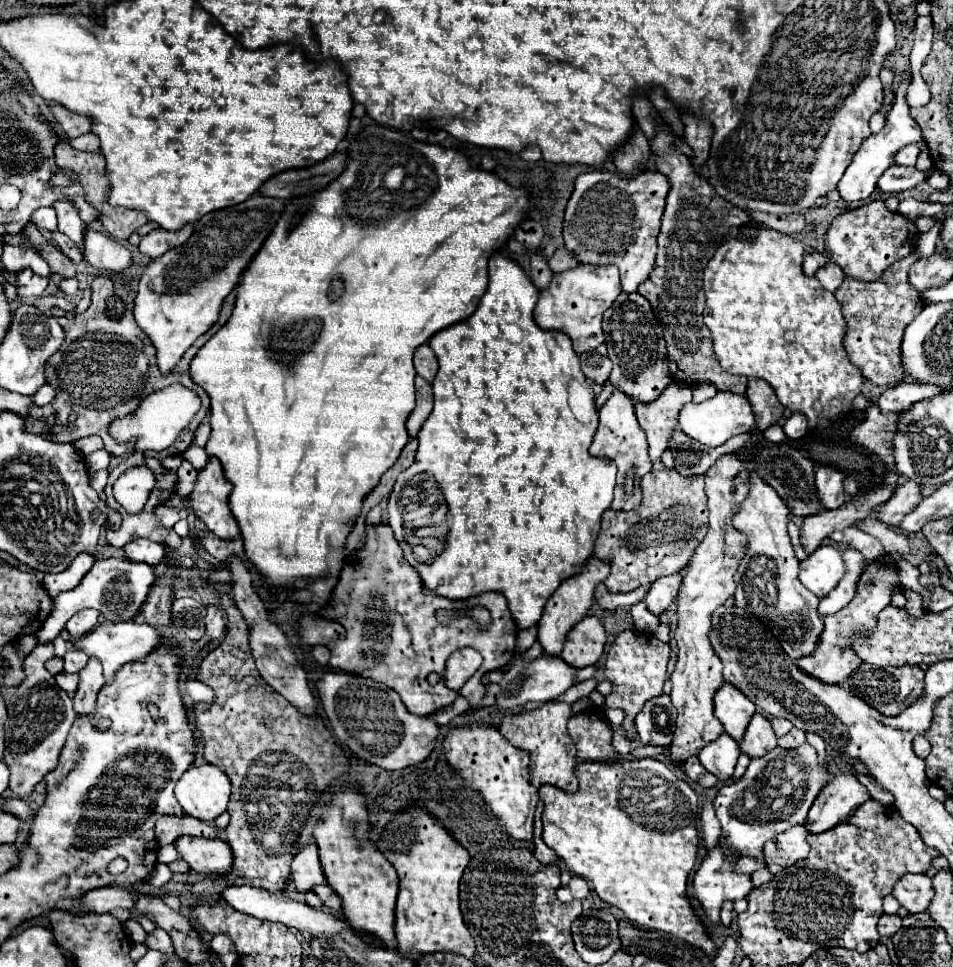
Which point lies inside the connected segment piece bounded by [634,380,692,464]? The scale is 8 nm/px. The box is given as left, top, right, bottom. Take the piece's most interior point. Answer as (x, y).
(659, 419)

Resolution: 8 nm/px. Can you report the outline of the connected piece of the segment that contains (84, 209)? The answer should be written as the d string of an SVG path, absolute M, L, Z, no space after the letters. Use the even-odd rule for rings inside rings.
M74 198L74 206L78 210L78 216L84 220L84 222L92 222L96 220L98 212L94 208L90 208L90 204L84 200L84 198Z

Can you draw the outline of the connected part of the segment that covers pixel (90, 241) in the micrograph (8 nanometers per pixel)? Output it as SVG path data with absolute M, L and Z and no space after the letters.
M88 230L84 238L84 258L100 272L118 274L132 266L132 254L126 246L118 244L102 232Z

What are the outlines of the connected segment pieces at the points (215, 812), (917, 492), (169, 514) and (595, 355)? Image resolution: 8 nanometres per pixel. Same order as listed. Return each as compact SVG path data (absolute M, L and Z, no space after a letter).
M214 764L190 766L178 780L174 792L186 814L210 822L226 812L230 780Z
M906 480L904 484L900 484L894 492L894 496L878 506L878 520L886 522L886 524L900 524L902 518L906 514L910 514L910 510L914 510L914 506L918 506L918 502L922 500L922 490L916 482Z
M182 504L180 510L172 510L172 508L166 508L166 506L156 506L154 514L156 514L158 522L162 522L162 526L172 528L180 518L186 518L186 506Z
M598 346L594 350L582 352L580 354L580 364L582 364L582 372L590 382L596 384L604 384L608 380L608 374L612 370L612 362L606 354L606 346Z

